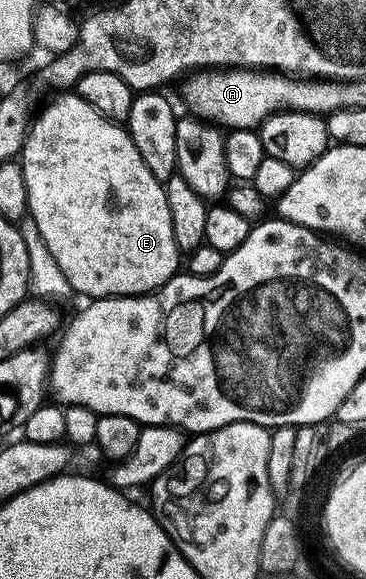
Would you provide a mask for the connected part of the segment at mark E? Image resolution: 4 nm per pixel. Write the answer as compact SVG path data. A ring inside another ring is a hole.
M75 92L54 98L57 99L41 115L36 115L19 155L32 225L39 228L43 244L47 244L68 289L86 294L86 299L132 296L158 290L179 270L179 251L172 234L171 211L164 185L158 182L151 168L147 168L124 125L102 116Z

